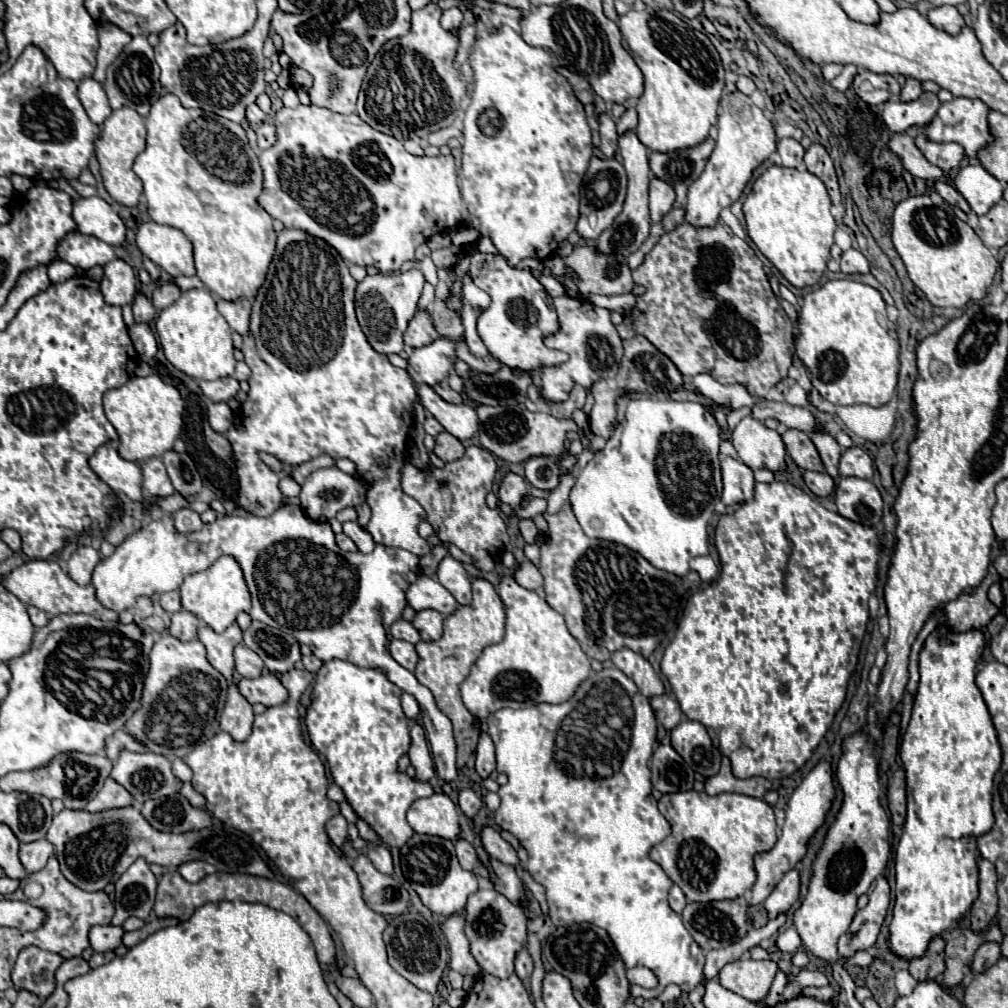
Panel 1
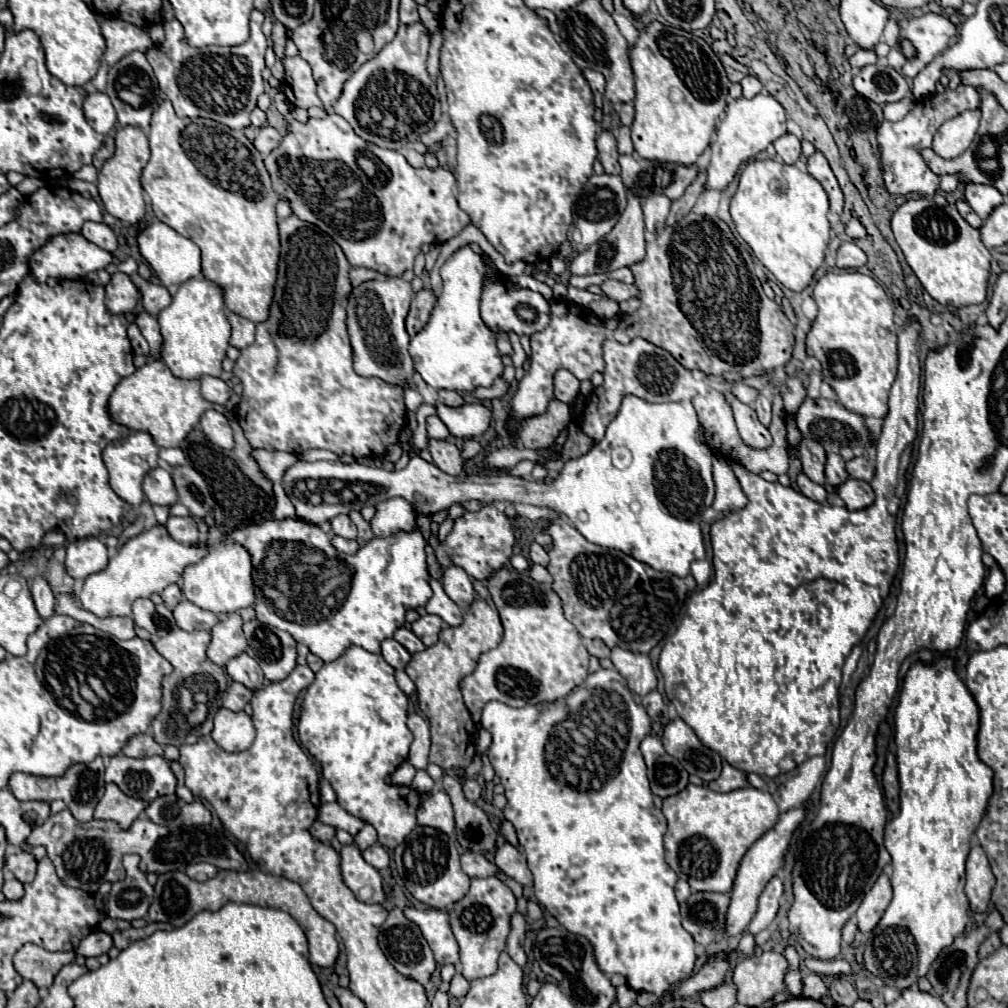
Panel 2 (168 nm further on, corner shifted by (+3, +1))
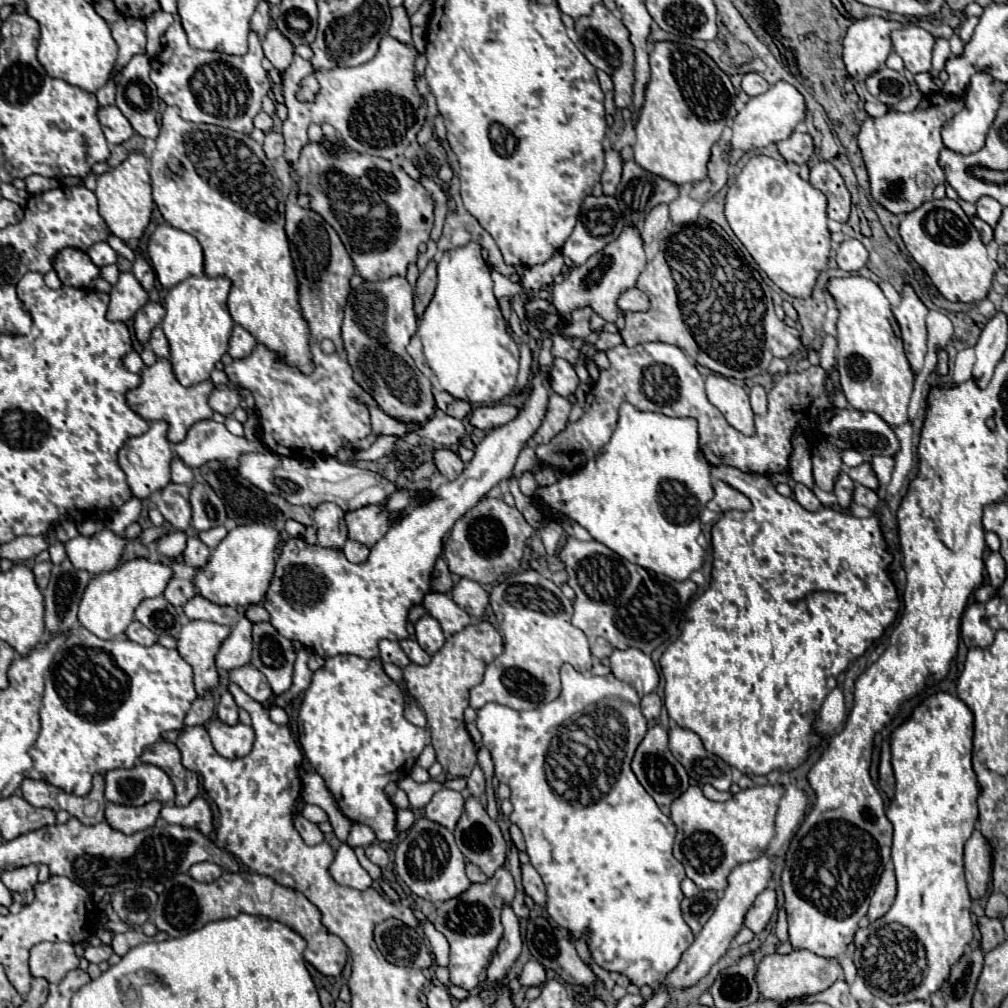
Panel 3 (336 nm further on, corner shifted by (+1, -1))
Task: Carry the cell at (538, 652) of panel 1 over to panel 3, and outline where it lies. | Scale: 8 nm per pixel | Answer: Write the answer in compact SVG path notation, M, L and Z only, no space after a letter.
M523 570L517 574L511 574L509 578L501 580L491 590L491 608L495 612L495 618L501 622L501 634L505 638L503 654L497 656L485 670L485 678L481 684L471 688L471 708L479 710L487 702L497 702L503 706L509 706L513 710L533 710L543 704L549 704L555 700L561 692L559 682L559 668L569 662L575 666L577 672L589 672L591 670L591 652L589 642L585 634L571 624L573 606L571 600L563 596L559 586L555 586L551 580L541 576L535 570Z

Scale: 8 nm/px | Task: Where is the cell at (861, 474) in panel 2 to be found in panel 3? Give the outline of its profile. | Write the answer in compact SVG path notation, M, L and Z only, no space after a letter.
M863 462L861 466L857 466L857 468L845 468L845 472L849 474L849 478L853 480L853 482L857 482L857 484L863 484L863 486L867 486L867 488L871 488L871 490L877 490L877 476L875 476L875 472L873 472L873 468L871 468L871 464L869 462Z

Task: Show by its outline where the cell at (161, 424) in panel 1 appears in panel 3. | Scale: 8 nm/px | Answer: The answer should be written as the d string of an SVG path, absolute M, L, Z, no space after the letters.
M157 358L157 362L153 366L147 366L143 368L141 372L141 384L137 388L131 388L127 390L127 404L129 408L139 414L143 420L147 422L153 422L153 420L163 420L169 424L169 430L167 430L167 438L171 444L177 444L179 440L185 440L187 436L187 430L199 422L199 420L205 420L205 418L211 418L213 416L213 410L211 406L207 404L207 398L209 398L209 392L213 390L213 382L201 382L201 384L195 384L195 386L181 386L171 370L171 362L167 358Z

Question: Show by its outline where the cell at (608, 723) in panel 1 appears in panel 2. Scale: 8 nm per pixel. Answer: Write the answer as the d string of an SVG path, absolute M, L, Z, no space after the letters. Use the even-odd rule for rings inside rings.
M590 657L583 686L599 687L599 696L595 690L581 694L581 690L575 688L573 694L567 696L569 704L543 704L541 708L551 710L541 714L539 720L537 706L515 708L503 702L487 702L481 712L481 726L493 738L487 754L505 788L507 806L503 814L517 828L519 842L525 848L537 902L569 932L585 936L591 942L595 962L605 974L621 974L633 990L663 996L675 982L693 972L695 942L681 926L677 914L679 904L673 894L677 874L665 862L663 852L667 820L653 804L645 762L639 752L641 738L651 734L651 718L641 706L639 696L629 692L627 683L615 669L601 667L591 672L591 658L596 657ZM599 677L600 681L594 682ZM589 706L597 706L595 712L589 712Z

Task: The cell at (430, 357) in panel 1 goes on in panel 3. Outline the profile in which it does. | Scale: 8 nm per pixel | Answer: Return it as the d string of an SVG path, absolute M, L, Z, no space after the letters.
M469 242L463 248L453 248L443 254L437 264L437 290L433 300L429 302L425 314L419 320L419 328L411 338L407 352L415 360L417 368L431 380L435 390L445 390L459 400L467 400L471 404L491 404L509 396L517 384L517 368L519 368L519 346L507 334L505 320L501 308L493 296L493 280L489 276L489 268L481 256L481 246Z

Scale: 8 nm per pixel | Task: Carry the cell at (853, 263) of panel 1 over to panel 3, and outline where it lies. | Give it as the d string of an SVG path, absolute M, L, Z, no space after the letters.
M845 240L837 248L837 264L845 272L855 272L867 264L867 250L859 240Z

